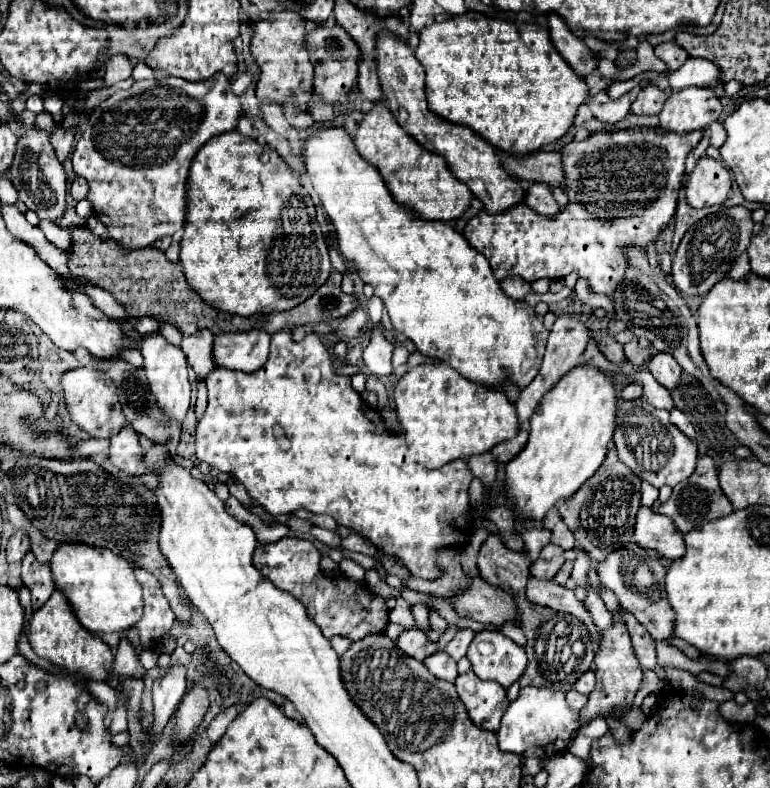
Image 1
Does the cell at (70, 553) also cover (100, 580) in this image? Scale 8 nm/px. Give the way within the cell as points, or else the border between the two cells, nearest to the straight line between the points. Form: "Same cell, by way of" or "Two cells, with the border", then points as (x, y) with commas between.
Same cell, by way of (83, 569)

